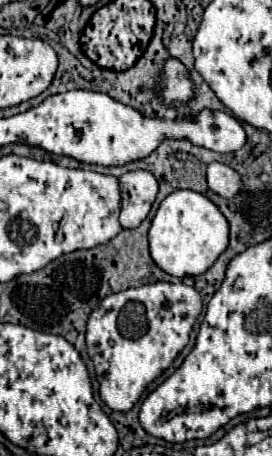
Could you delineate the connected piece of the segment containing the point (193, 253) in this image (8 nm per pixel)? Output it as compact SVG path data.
M195 191L167 195L149 227L149 253L159 269L173 277L203 275L229 245L229 223L213 201Z

